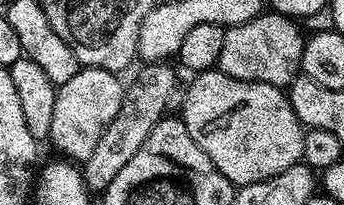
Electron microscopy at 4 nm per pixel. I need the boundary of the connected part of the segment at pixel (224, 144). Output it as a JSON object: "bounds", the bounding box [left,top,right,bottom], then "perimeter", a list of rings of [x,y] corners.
{"bounds":[179,68,306,188],"perimeter":[[[219,68],[202,70],[194,78],[197,79],[190,86],[184,87],[185,99],[179,117],[187,132],[191,132],[191,140],[195,140],[195,144],[207,152],[215,168],[219,168],[219,172],[223,172],[223,176],[227,176],[234,187],[240,188],[277,177],[285,169],[302,161],[306,127],[295,116],[289,95],[282,87],[232,78]]]}

